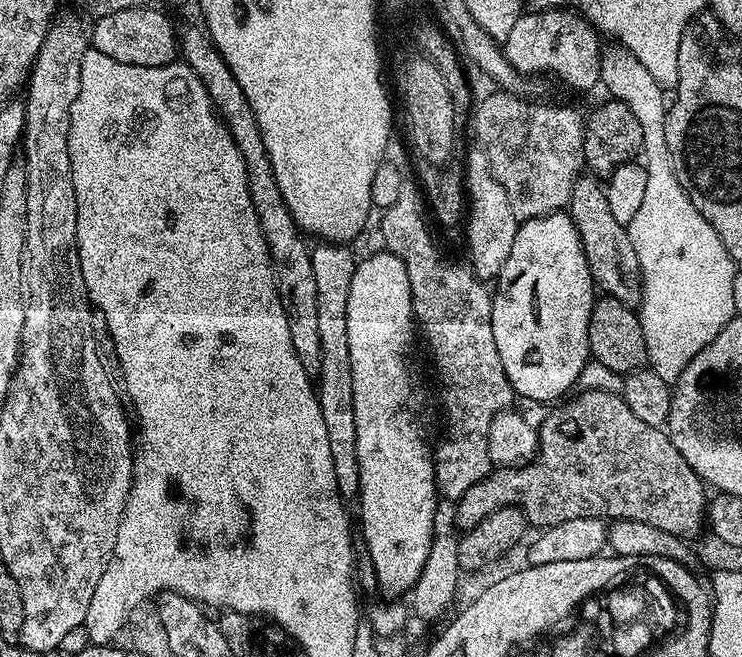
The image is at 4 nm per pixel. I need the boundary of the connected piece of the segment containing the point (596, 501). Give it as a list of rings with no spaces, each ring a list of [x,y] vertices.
[[[601,388],[580,390],[556,407],[560,406],[561,408],[554,409],[541,424],[538,424],[538,451],[533,459],[515,468],[497,467],[489,472],[482,482],[474,482],[474,486],[470,486],[470,490],[466,490],[466,494],[462,494],[462,498],[455,501],[456,524],[460,527],[460,530],[478,526],[478,522],[482,522],[482,518],[486,518],[486,514],[494,514],[494,510],[499,508],[520,508],[526,514],[529,525],[533,529],[536,528],[536,530],[553,528],[574,518],[594,518],[595,520],[607,518],[609,521],[634,520],[636,522],[646,522],[650,526],[658,526],[658,530],[666,530],[670,534],[681,538],[696,536],[700,531],[705,531],[706,495],[704,496],[704,491],[706,491],[706,485],[700,479],[700,475],[693,468],[689,468],[682,458],[682,454],[678,454],[678,450],[673,446],[672,440],[664,428],[655,428],[650,426],[650,422],[642,422],[642,418],[638,418],[638,414],[634,414],[634,410],[630,410],[630,406],[624,401],[624,397],[620,392],[607,392]]]

